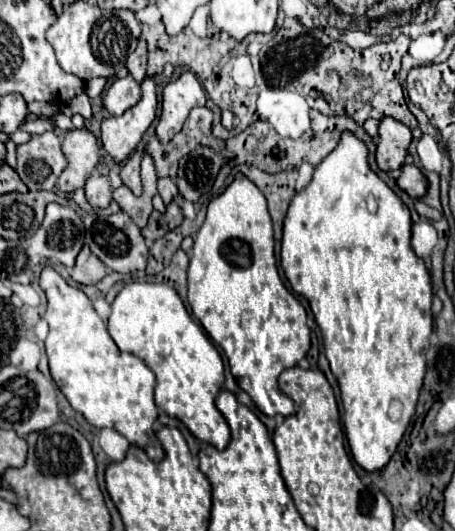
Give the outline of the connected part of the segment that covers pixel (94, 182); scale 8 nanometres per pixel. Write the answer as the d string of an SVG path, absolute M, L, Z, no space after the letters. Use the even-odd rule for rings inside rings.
M93 173L85 183L85 193L93 209L105 209L111 201L111 183L107 177Z

